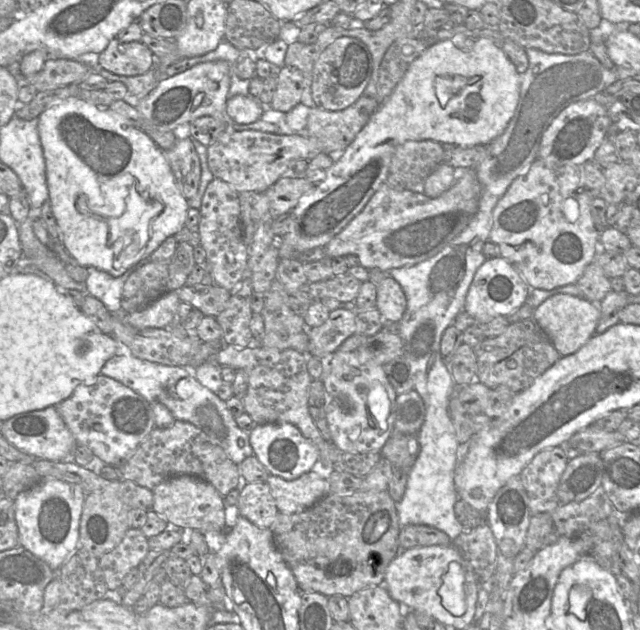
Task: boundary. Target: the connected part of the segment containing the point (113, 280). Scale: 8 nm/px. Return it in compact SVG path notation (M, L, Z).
M132 267L119 277L113 277L101 270L90 272L85 281L87 293L100 300L111 314L122 314L123 286L134 270L135 267Z

